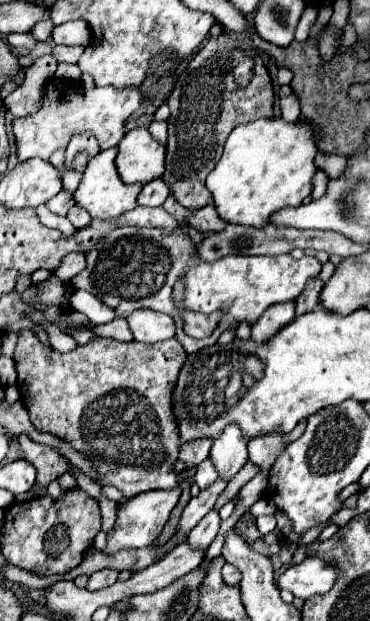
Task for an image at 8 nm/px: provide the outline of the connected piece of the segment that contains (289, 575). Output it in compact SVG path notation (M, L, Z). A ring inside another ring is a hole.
M307 556L301 564L287 568L277 578L279 590L289 590L293 596L307 600L315 594L325 594L337 578L337 568L323 564L315 556Z

